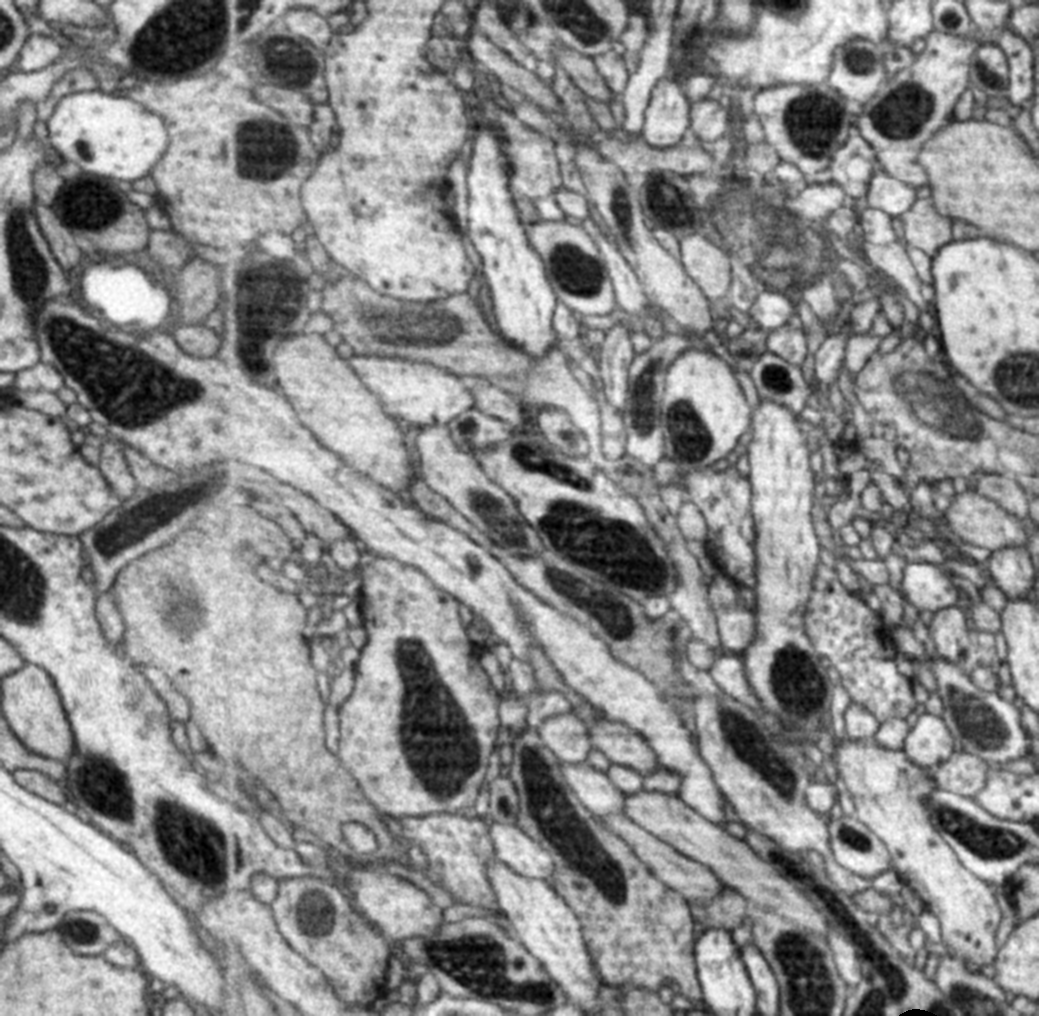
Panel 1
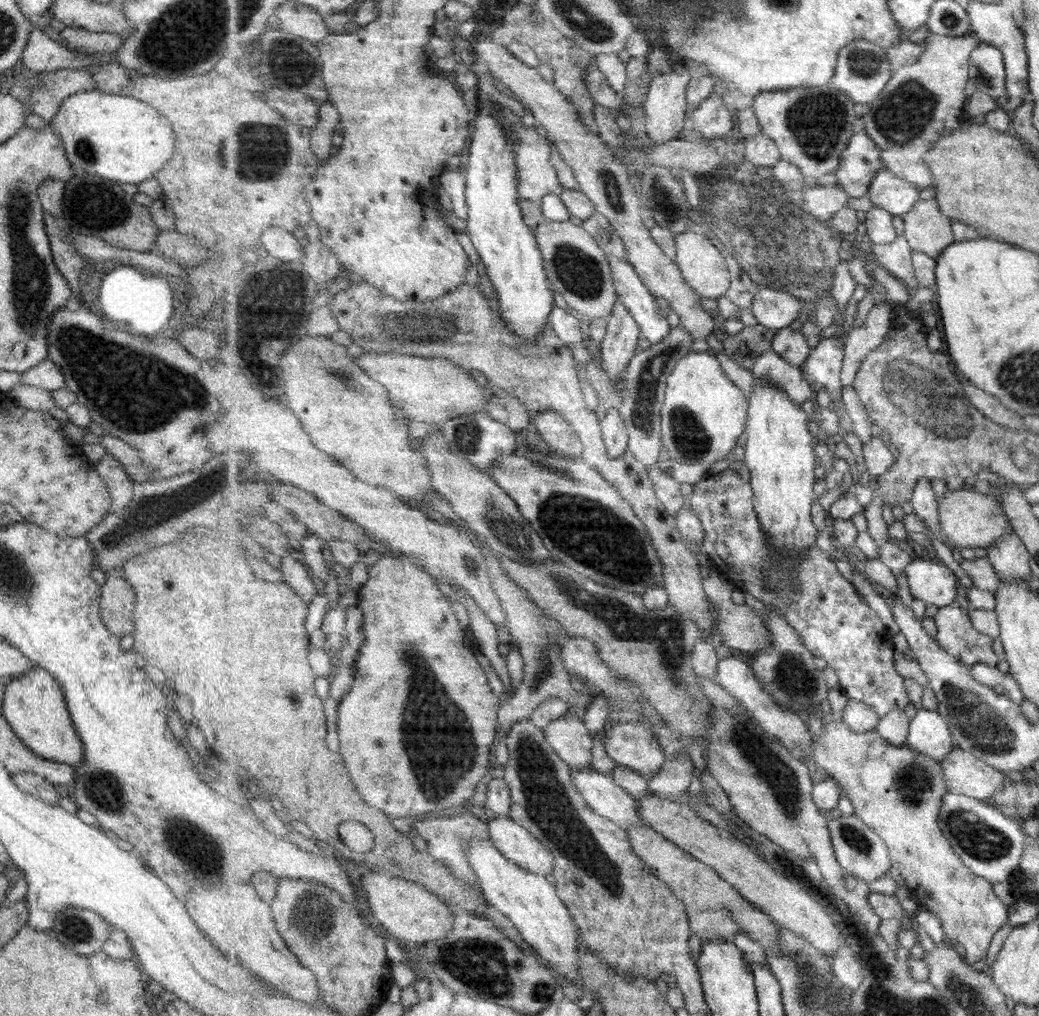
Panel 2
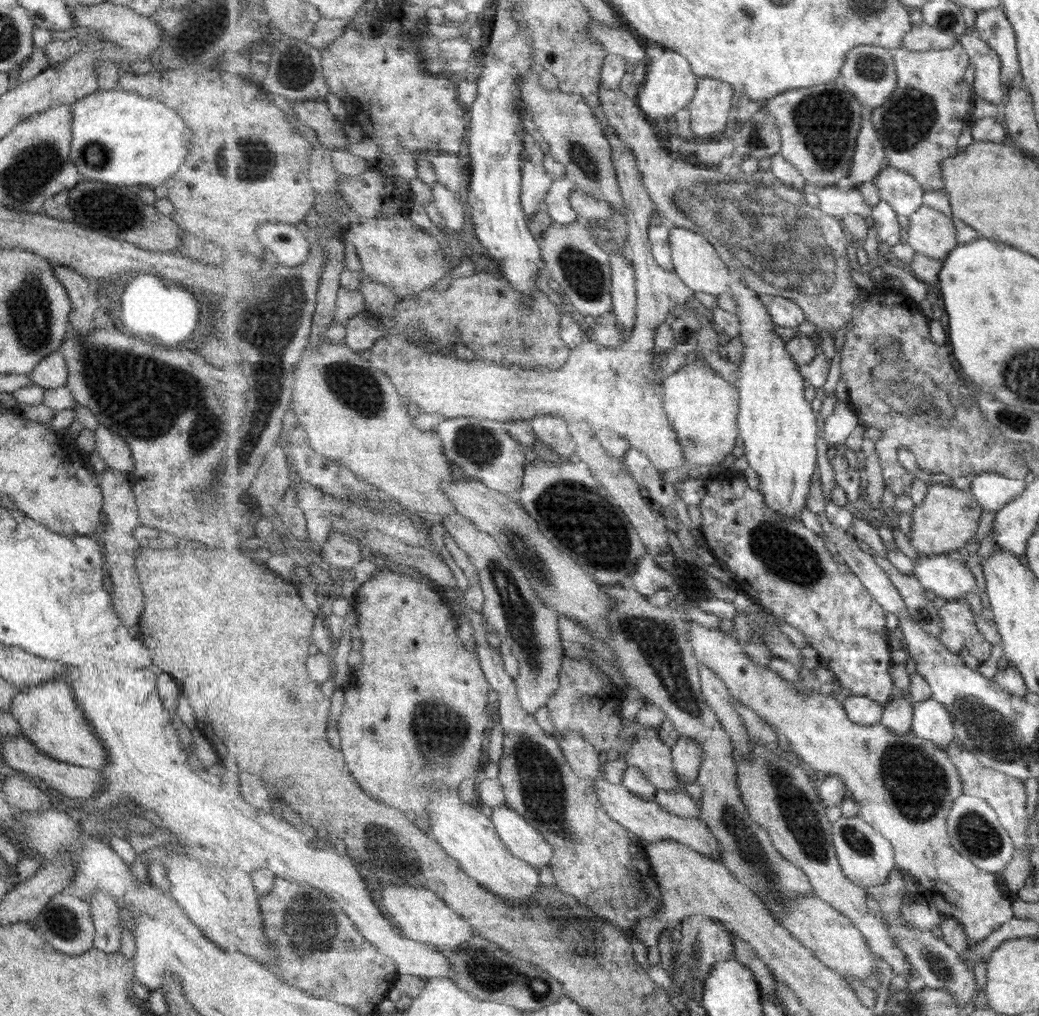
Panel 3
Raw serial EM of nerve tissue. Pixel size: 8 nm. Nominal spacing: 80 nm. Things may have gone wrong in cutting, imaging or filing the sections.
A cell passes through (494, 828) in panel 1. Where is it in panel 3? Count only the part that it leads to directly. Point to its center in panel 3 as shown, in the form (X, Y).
(521, 838)

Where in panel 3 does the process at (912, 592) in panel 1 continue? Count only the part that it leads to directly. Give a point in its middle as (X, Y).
(949, 579)

